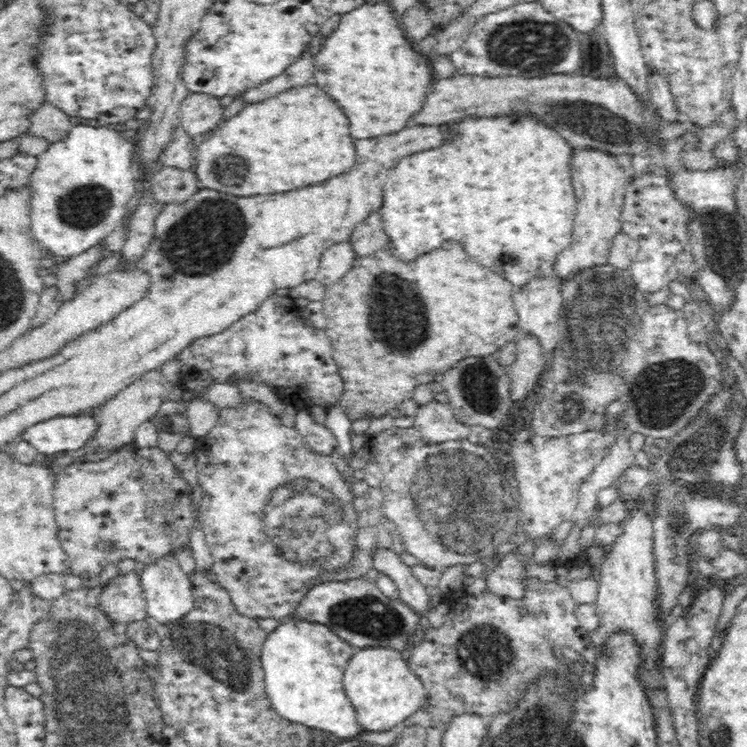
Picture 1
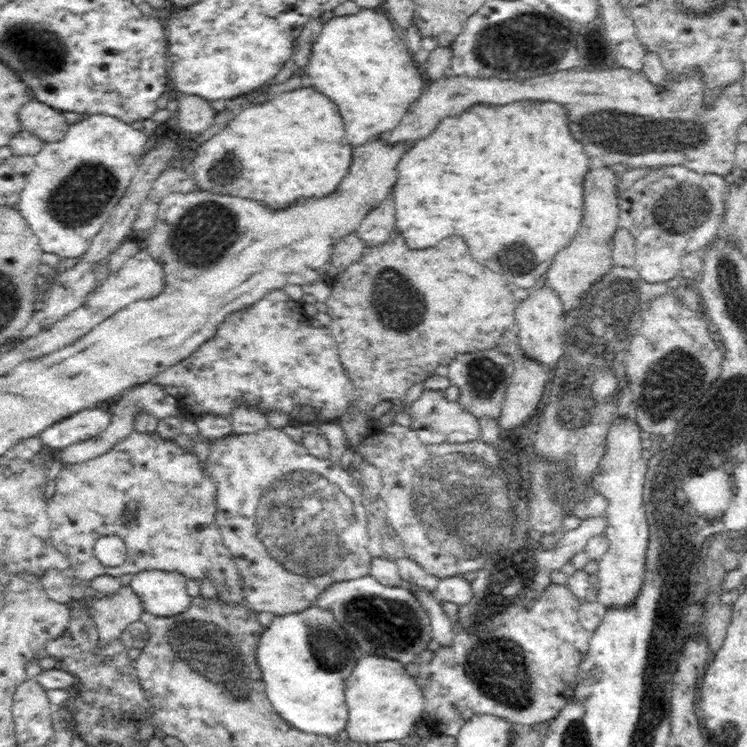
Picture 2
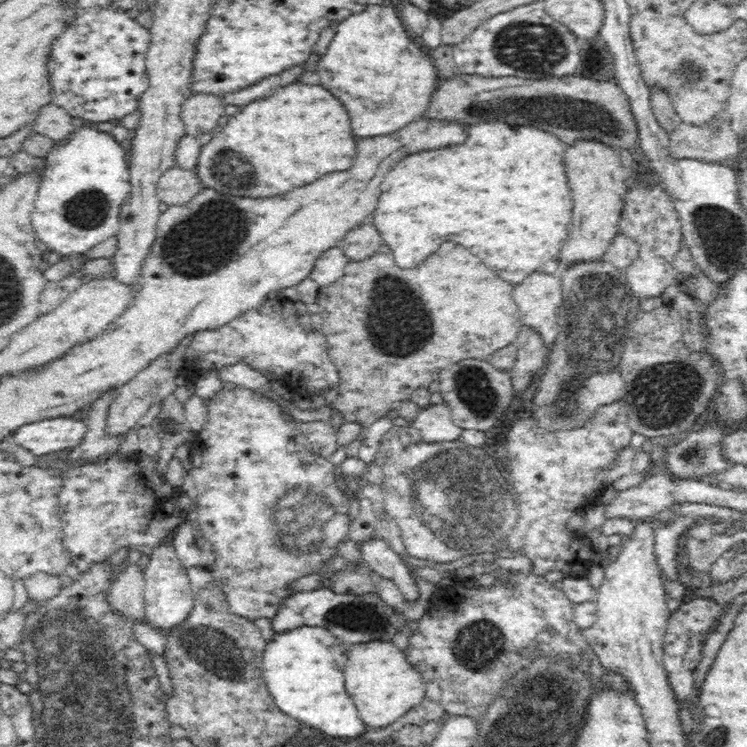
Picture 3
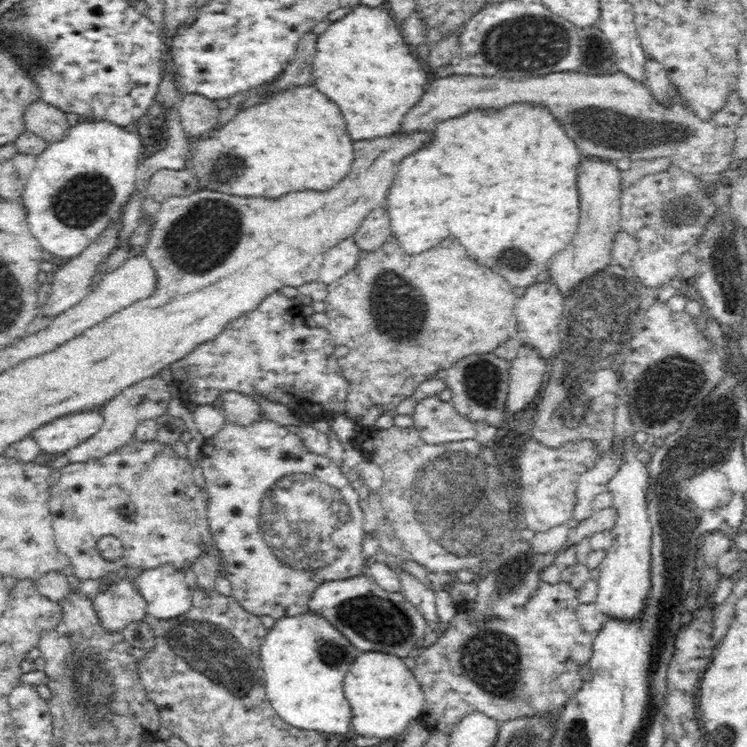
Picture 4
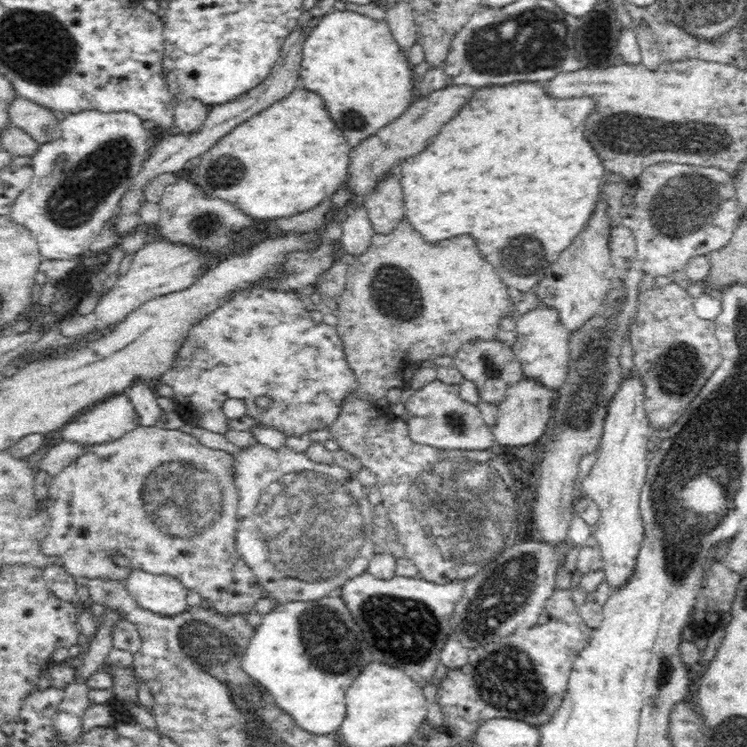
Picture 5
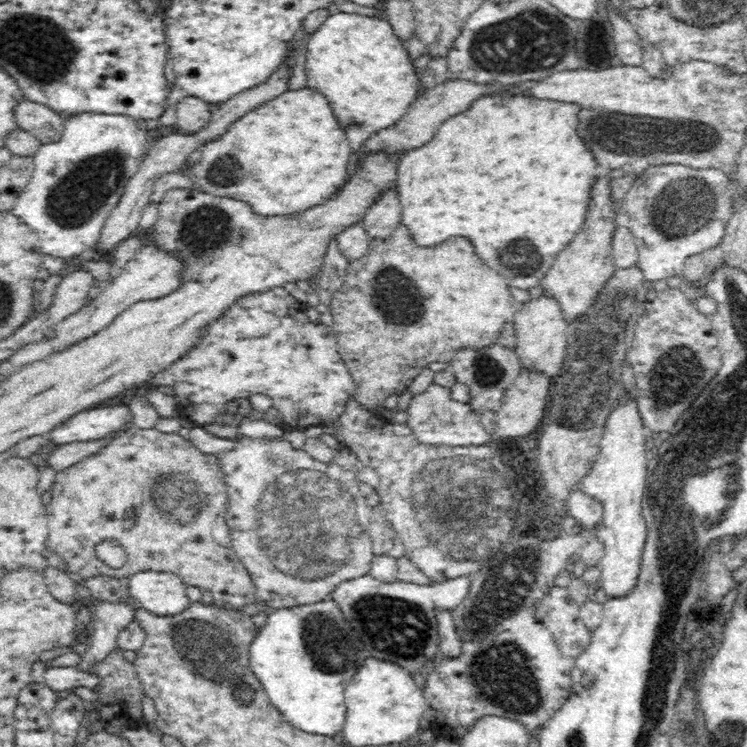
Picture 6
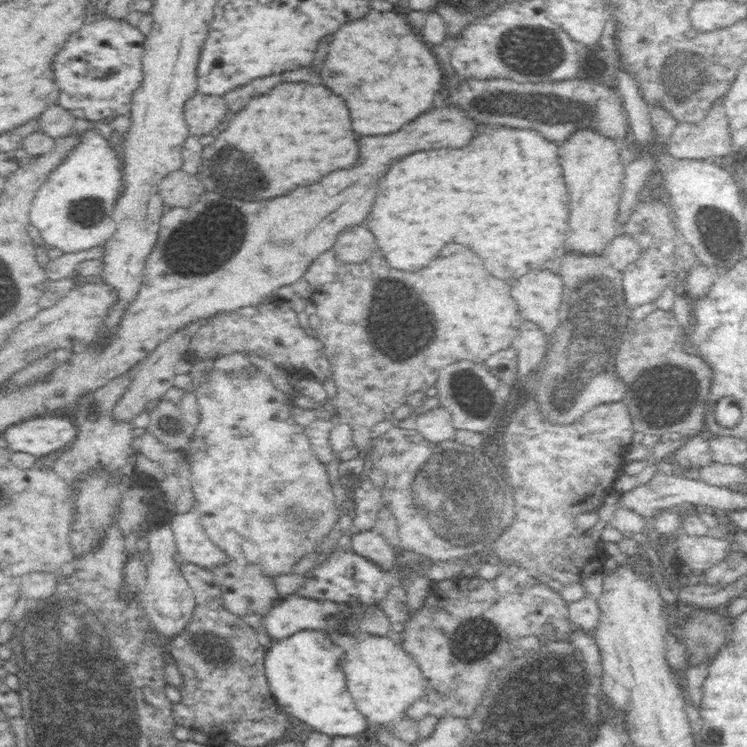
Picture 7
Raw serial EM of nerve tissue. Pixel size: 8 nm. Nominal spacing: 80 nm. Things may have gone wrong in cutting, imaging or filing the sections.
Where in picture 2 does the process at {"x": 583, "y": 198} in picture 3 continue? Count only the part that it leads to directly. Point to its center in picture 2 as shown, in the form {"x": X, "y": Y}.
{"x": 584, "y": 261}

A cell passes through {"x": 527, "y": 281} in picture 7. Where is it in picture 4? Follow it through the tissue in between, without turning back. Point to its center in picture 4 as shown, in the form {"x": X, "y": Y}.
{"x": 540, "y": 312}

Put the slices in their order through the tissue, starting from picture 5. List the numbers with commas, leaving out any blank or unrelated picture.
5, 6, 2, 4, 1, 3, 7

